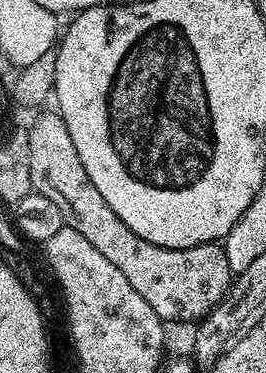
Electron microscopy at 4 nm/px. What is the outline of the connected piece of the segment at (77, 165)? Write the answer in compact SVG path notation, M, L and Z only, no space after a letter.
M42 109L37 119L27 126L30 138L30 184L32 193L47 196L55 208L59 208L64 225L70 226L123 272L131 288L155 308L155 312L166 323L191 322L205 318L229 291L235 276L227 264L224 245L204 242L191 248L167 248L143 240L103 200L99 188L91 184L79 152L75 152L75 140L67 132L67 124L56 109Z

